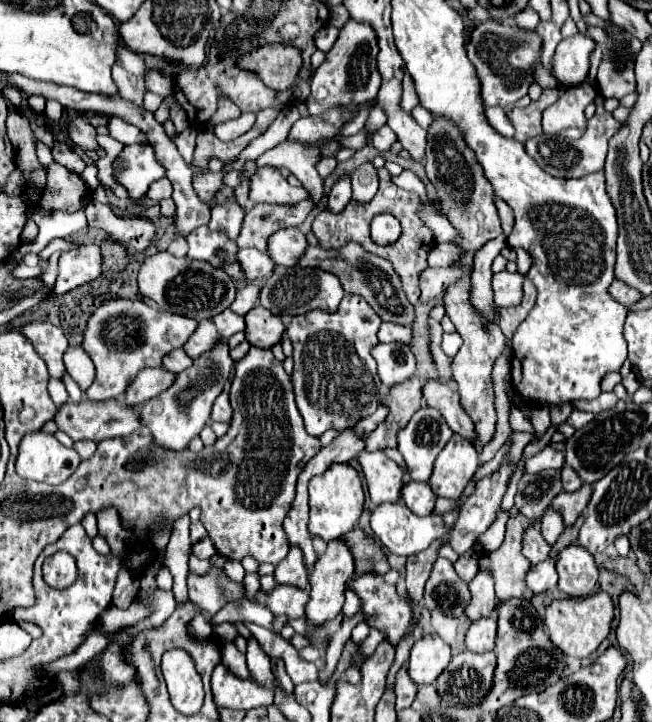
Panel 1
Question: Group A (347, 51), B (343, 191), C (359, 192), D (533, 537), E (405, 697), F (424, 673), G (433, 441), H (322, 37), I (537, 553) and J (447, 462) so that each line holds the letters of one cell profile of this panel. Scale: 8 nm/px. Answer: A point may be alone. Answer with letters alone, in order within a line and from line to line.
A
B
C
D I
E
F
G
H
J

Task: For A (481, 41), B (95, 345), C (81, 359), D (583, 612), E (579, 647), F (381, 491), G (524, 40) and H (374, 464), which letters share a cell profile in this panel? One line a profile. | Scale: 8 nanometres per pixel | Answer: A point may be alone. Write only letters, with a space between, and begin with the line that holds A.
A G
B
C
D E
F H

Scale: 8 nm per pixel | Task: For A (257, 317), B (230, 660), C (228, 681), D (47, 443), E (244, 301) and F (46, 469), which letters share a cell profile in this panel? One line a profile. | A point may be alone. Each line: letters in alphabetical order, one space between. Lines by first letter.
A
B
C
D F
E

